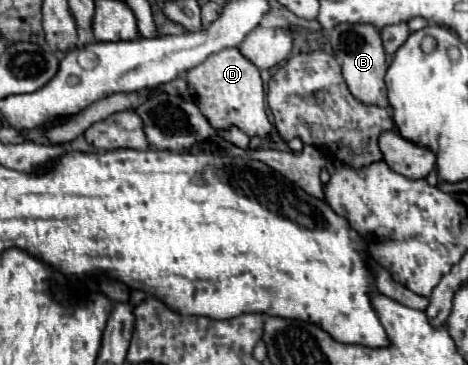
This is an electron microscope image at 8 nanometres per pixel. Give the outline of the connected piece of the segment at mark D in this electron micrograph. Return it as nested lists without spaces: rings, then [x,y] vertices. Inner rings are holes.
[[[224,48],[208,56],[200,66],[188,72],[186,80],[196,90],[198,108],[214,128],[226,128],[234,124],[250,138],[268,136],[272,132],[272,124],[264,106],[264,84],[260,70],[238,48]]]

